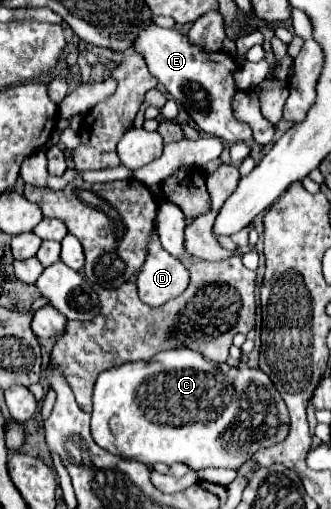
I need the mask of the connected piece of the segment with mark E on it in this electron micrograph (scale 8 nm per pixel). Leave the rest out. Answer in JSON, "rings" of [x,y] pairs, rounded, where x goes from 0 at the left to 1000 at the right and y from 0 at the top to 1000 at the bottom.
{"rings":[[[459,49],[411,77],[405,96],[441,112],[453,143],[508,175],[508,183],[568,218],[574,234],[628,265],[647,269],[737,269],[731,277],[761,277],[761,253],[749,242],[707,230],[701,198],[719,183],[707,139],[719,136],[701,108],[677,100],[616,100],[574,77],[526,57],[489,57]]]}

